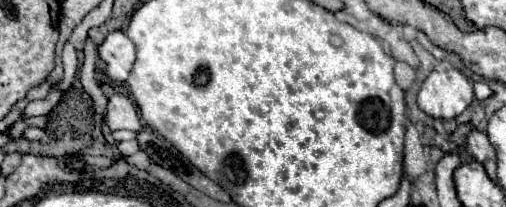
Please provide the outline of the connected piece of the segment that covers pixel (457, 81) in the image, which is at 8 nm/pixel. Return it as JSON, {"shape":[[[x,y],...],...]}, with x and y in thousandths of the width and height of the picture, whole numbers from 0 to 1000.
{"shape":[[[901,329],[850,348],[826,435],[826,512],[858,570],[901,570],[937,483],[933,406]]]}

